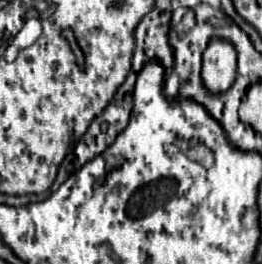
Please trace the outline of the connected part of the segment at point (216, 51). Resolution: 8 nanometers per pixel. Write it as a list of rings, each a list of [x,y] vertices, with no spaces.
[[[214,37],[202,53],[202,79],[212,93],[222,93],[236,79],[236,49],[230,41]]]

